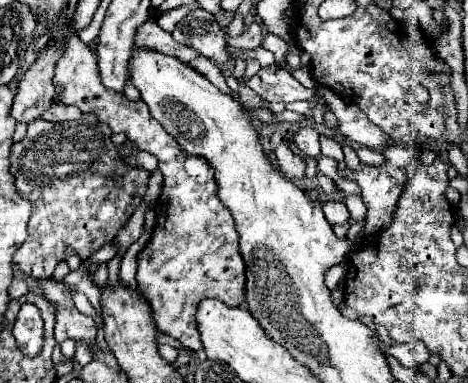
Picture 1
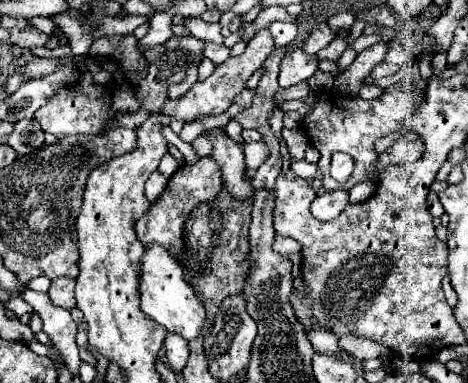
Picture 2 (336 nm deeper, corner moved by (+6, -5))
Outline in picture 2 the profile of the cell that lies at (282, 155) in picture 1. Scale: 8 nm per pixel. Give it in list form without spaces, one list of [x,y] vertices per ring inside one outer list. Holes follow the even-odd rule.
[[[264,141],[244,145],[244,159],[246,159],[246,167],[250,171],[256,171],[268,157],[270,157],[270,149],[266,147]]]

